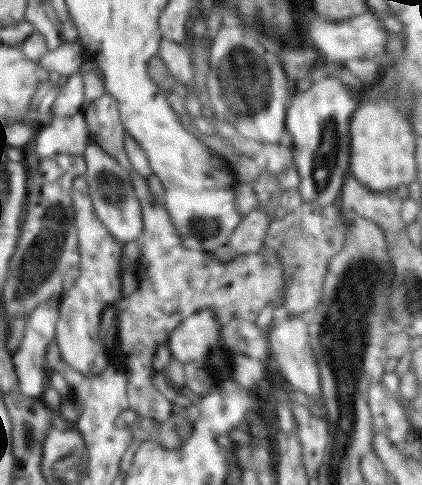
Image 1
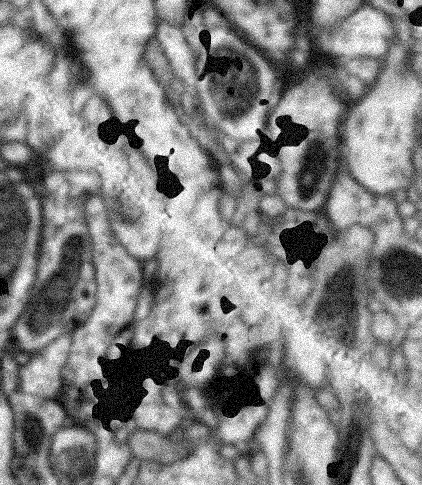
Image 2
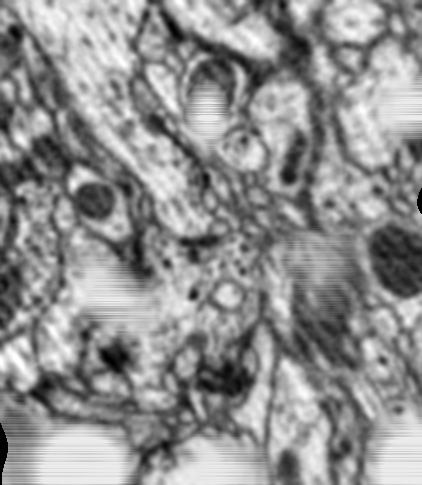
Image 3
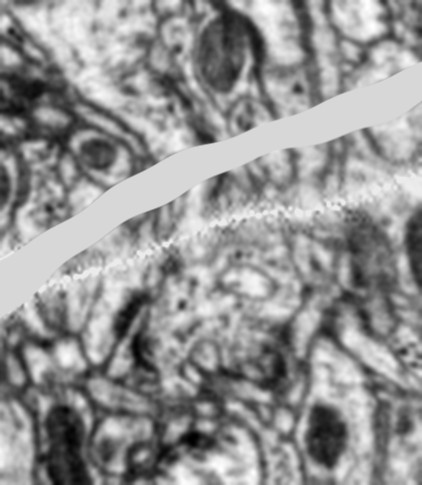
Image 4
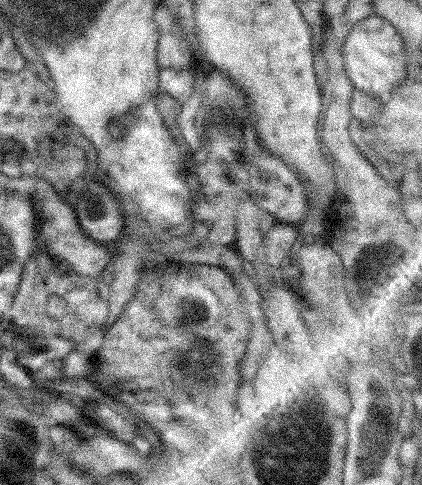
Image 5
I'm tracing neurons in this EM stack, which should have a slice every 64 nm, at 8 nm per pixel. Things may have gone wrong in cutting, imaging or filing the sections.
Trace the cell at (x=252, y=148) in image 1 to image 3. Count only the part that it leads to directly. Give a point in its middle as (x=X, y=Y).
(x=240, y=149)

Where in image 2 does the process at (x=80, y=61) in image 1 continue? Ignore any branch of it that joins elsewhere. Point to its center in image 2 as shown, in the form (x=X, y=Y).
(x=33, y=60)

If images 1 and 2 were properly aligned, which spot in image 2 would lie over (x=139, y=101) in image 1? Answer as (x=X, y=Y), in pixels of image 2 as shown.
(x=137, y=89)

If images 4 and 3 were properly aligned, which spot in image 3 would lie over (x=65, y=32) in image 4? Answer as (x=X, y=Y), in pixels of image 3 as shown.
(x=59, y=40)

